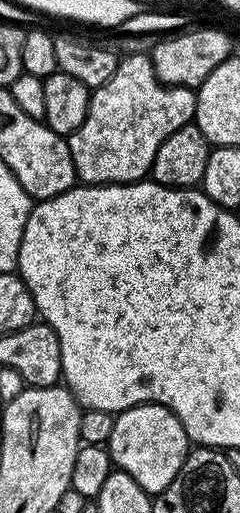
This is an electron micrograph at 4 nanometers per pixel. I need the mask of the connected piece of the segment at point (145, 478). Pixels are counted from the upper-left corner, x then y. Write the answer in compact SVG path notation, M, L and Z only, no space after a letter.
M139 403L115 416L114 429L110 429L106 446L113 464L130 473L142 489L155 497L174 481L178 469L182 469L190 450L190 440L186 429L170 409L157 403Z

